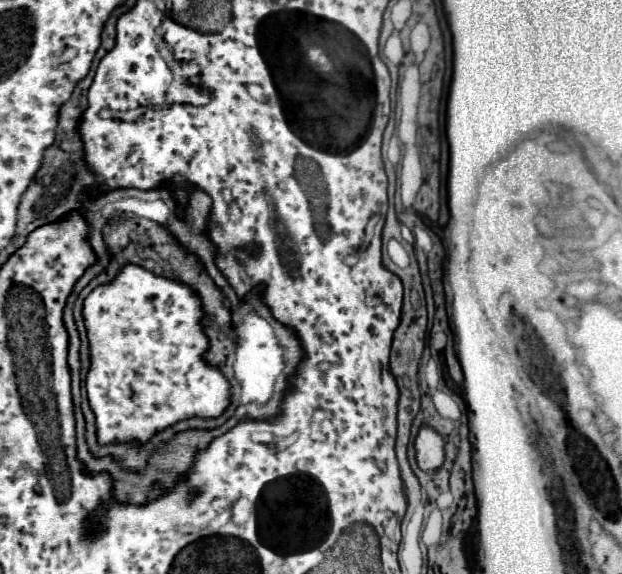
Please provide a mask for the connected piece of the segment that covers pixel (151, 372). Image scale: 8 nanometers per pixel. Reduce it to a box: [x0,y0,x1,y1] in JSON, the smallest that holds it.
[85,264,229,444]

